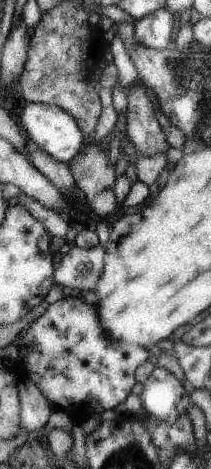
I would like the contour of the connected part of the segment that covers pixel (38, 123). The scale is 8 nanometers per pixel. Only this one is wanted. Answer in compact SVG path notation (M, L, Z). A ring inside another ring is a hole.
M25 101L18 118L30 140L60 161L68 163L74 161L87 144L86 134L75 116L58 106Z

